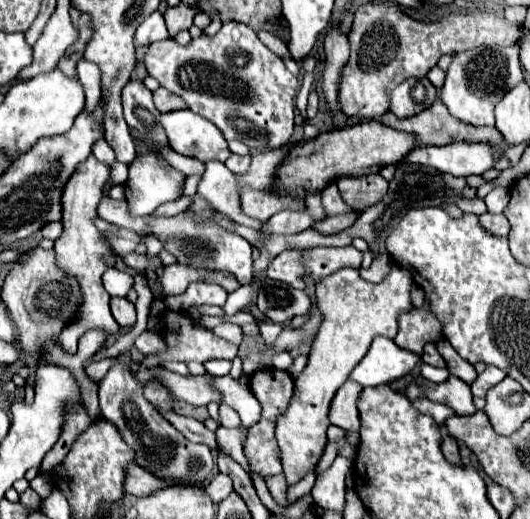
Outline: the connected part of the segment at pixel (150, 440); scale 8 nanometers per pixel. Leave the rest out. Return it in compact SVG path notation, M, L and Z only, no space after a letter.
M130 349L122 351L112 363L106 377L100 381L100 411L122 433L124 441L136 451L136 461L144 469L164 479L188 477L194 481L206 481L214 467L214 457L208 445L190 443L174 425L170 425L142 395L142 385L130 373Z

